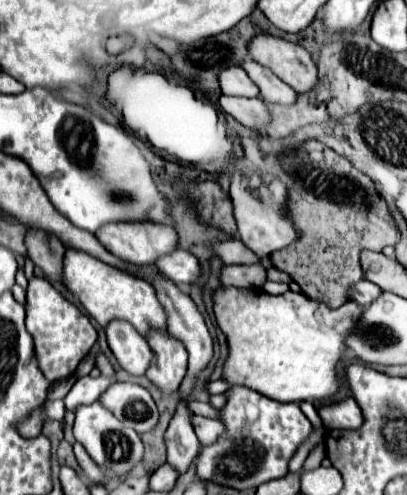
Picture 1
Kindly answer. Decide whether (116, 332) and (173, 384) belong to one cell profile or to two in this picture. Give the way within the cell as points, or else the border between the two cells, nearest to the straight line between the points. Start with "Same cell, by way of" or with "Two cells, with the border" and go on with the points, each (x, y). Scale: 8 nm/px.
Two cells, with the border (143, 378), (144, 374), (147, 372), (147, 369), (150, 367), (150, 362), (153, 358), (153, 352), (151, 351), (149, 344), (147, 343), (146, 337)

